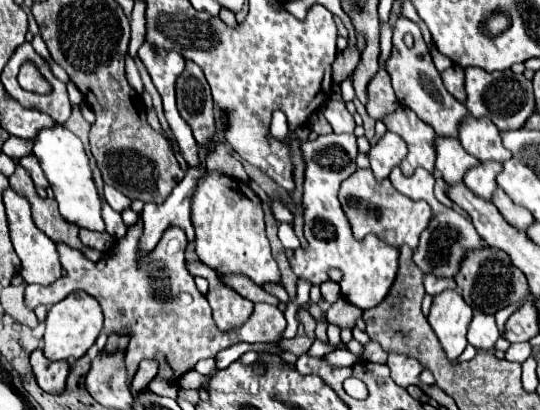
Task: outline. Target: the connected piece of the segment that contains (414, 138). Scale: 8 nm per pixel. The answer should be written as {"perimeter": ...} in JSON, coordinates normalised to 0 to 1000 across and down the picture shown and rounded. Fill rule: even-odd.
{"perimeter":[[[739,256],[735,271],[724,280],[713,280],[706,290],[717,310],[717,320],[735,324],[754,349],[754,383],[743,393],[746,422],[757,427],[765,412],[783,407],[794,422],[806,412],[806,324],[794,305],[780,300],[757,266]]]}

